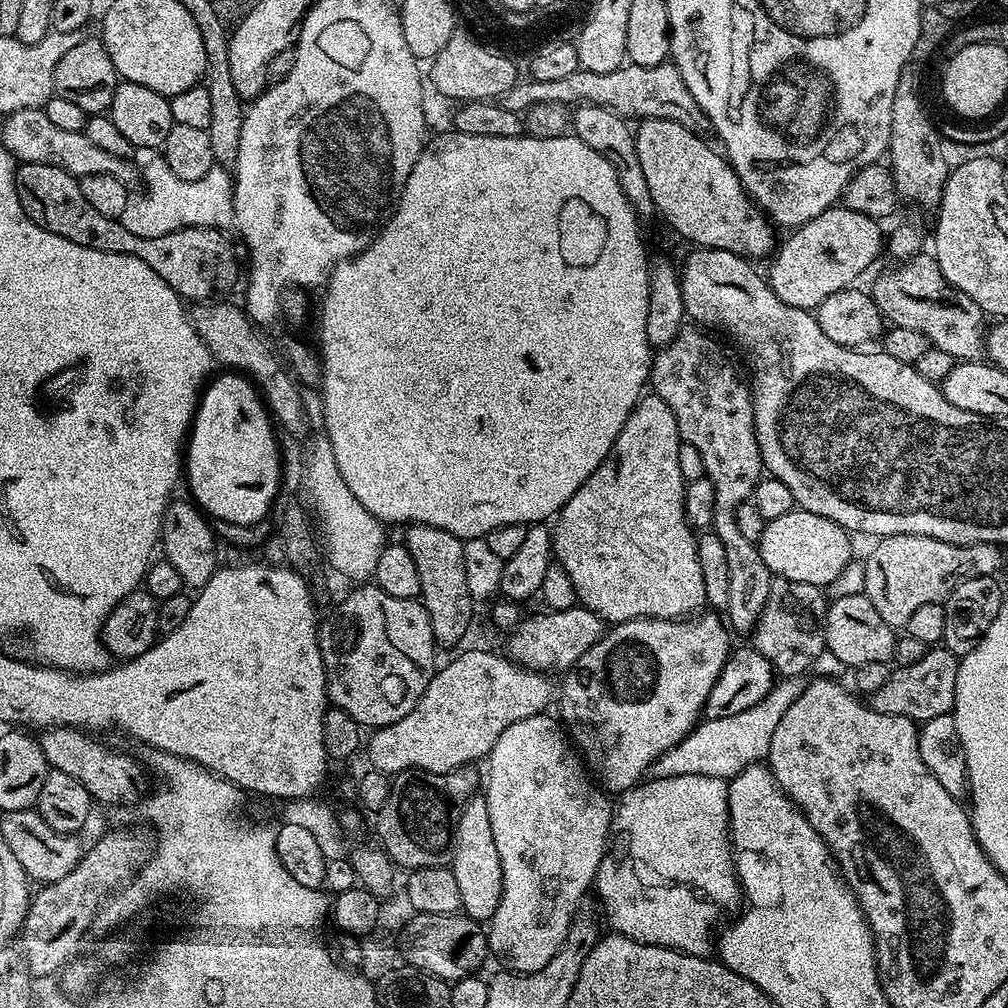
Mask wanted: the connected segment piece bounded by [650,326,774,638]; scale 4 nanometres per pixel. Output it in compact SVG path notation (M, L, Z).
M685 326L674 338L674 342L670 342L666 347L659 349L652 357L652 366L650 369L650 388L658 398L662 398L662 402L666 402L666 406L670 406L670 410L674 414L674 418L678 422L678 430L680 431L680 439L683 443L694 446L698 450L698 454L702 454L702 462L704 463L704 475L711 480L716 493L714 494L714 506L712 507L711 527L714 529L716 536L722 538L722 546L726 546L726 562L730 565L730 602L726 609L726 620L730 625L731 631L736 632L744 638L751 637L756 630L758 618L762 618L762 610L766 606L766 598L770 598L770 586L772 585L774 574L770 570L770 566L766 566L766 562L762 562L762 554L759 547L753 541L746 539L745 535L738 530L738 522L736 521L736 511L738 506L745 503L751 497L752 492L756 489L756 484L762 478L765 471L764 459L760 453L760 447L756 441L756 428L754 427L754 418L752 417L752 390L747 383L740 381L740 376L736 373L734 365L728 361L728 356L711 340L707 331L701 330L696 326Z

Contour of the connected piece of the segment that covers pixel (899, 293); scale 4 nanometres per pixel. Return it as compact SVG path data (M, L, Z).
M917 254L882 273L870 287L872 300L889 325L918 331L931 347L946 351L956 362L979 361L986 352L985 313L969 296L946 282L931 255L924 255Z

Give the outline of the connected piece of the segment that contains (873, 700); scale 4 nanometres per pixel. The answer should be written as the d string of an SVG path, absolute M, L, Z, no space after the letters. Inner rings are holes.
M932 646L918 662L891 669L879 690L870 693L870 707L878 714L890 714L923 722L949 715L956 707L956 683L960 660L949 648Z

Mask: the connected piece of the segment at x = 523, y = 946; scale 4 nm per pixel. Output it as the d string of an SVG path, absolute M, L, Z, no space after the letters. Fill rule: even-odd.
M541 714L522 718L522 722L514 722L514 726L506 726L506 730L502 730L502 734L498 734L498 742L494 742L491 752L486 757L486 765L488 764L486 788L488 784L488 789L483 795L490 810L490 830L494 830L494 846L498 846L498 858L502 862L502 898L498 902L498 910L486 928L488 950L493 957L497 956L508 967L505 969L516 974L542 970L546 966L546 962L550 962L550 958L554 958L554 954L558 954L558 950L570 930L570 922L576 908L580 905L580 901L589 895L588 892L593 887L596 871L610 843L614 815L613 801L608 801L609 797L594 783L583 759L574 751L565 729L558 723L557 717L548 715Z

